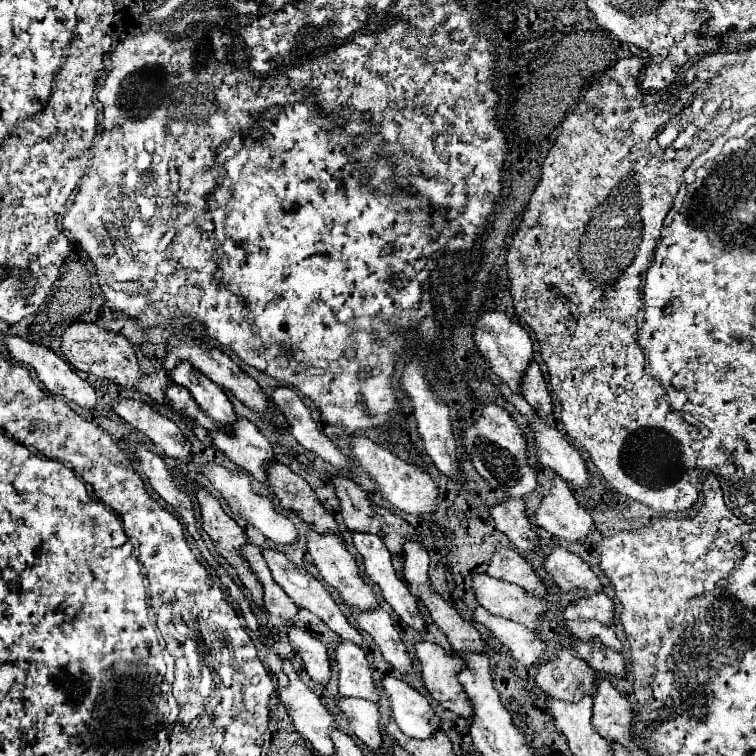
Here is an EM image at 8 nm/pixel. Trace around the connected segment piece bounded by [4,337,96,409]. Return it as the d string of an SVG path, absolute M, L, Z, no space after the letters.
M6 337L4 343L8 345L12 357L14 357L18 363L24 363L24 365L30 365L30 367L36 369L38 379L46 385L46 389L50 389L50 393L54 393L54 395L64 395L66 399L74 401L76 405L80 405L80 407L84 407L84 409L96 409L96 389L94 389L86 379L82 379L80 373L74 371L74 369L72 369L62 357L58 357L52 349L44 349L44 347L36 345L36 343L30 343L30 341L22 339L22 337Z

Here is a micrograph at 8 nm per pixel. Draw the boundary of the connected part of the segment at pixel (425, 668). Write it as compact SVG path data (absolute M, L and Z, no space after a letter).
M416 641L414 647L416 659L422 665L422 679L432 699L444 709L464 717L466 721L472 721L474 713L470 697L458 681L458 673L466 667L466 661L434 643Z

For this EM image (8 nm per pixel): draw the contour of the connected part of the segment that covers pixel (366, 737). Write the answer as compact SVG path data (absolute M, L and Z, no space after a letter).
M342 697L340 701L340 709L344 711L344 715L350 721L350 727L354 731L354 735L374 753L382 755L384 753L384 739L382 739L382 731L380 731L380 713L378 713L378 705L372 701L364 701L364 699L350 699L350 697Z

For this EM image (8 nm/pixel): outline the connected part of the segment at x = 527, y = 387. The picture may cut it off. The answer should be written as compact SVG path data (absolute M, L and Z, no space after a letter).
M536 361L528 367L528 373L524 375L522 395L524 395L524 399L534 407L534 411L536 411L542 419L546 419L546 417L552 415L554 403L552 403L550 391L548 391L548 387L546 387L546 381L544 381L542 371L540 371L540 367L538 367Z

